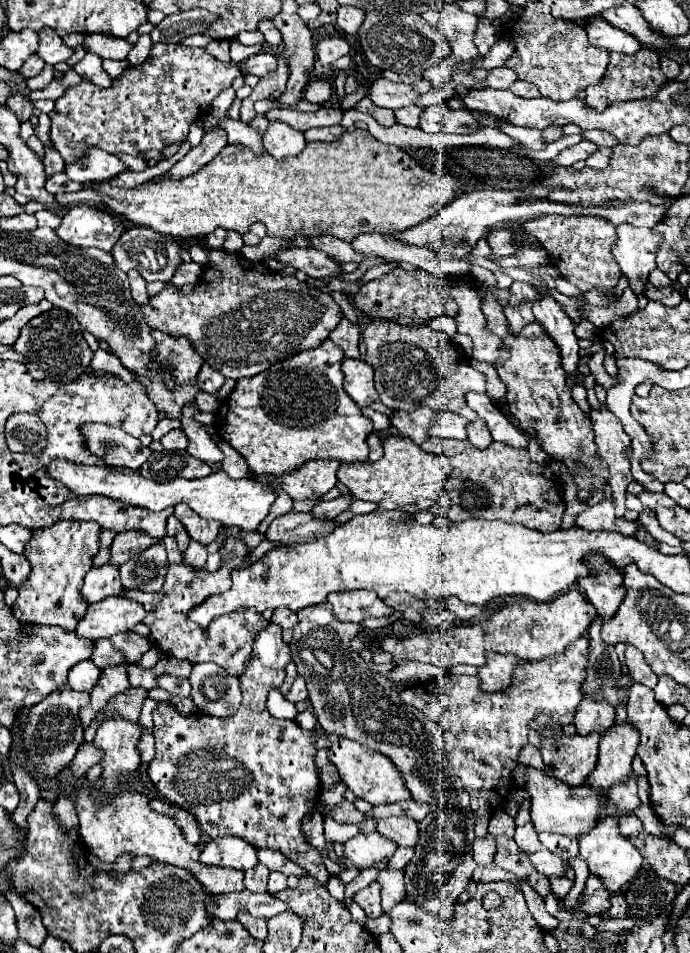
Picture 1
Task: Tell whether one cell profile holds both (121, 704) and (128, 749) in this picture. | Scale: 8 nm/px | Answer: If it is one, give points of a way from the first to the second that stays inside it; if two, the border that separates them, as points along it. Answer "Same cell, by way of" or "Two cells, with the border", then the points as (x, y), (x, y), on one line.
Two cells, with the border (93, 742), (96, 728), (110, 714), (118, 713), (122, 718), (130, 722), (139, 723)

